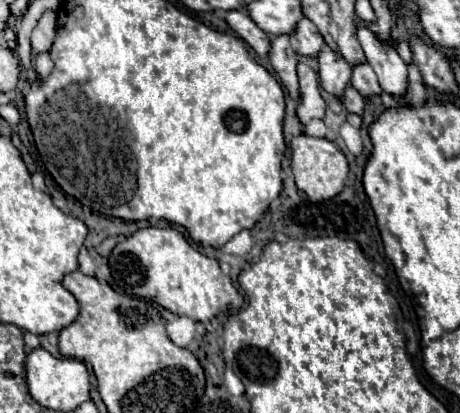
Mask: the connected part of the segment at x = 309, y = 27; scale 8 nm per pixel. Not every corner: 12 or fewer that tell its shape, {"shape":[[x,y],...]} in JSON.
{"shape":[[308,18],[296,22],[292,38],[300,56],[316,56],[324,46]]}

